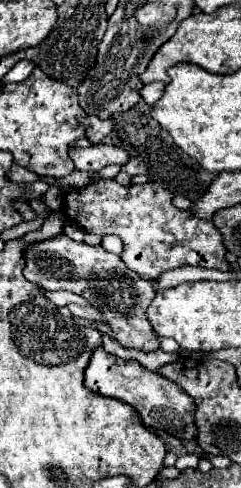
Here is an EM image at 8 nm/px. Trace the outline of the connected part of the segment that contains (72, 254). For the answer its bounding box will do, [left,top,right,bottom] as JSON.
[23,234,159,352]

